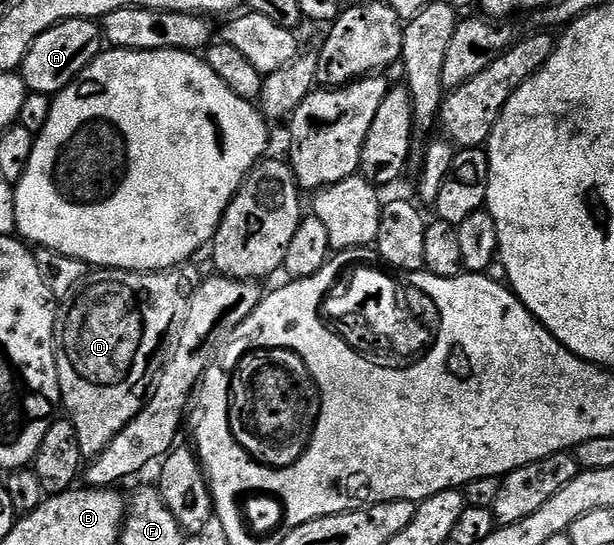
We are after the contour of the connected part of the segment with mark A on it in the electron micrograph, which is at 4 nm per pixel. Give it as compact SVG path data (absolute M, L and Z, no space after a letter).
M75 17L69 21L63 21L60 25L50 27L50 31L38 35L38 39L34 39L18 73L23 77L28 91L55 95L75 81L80 76L80 72L93 59L99 57L105 48L106 42L101 26L95 20Z

